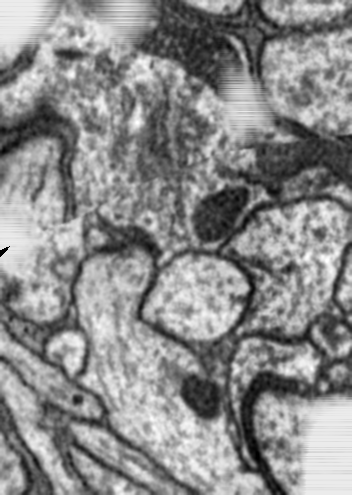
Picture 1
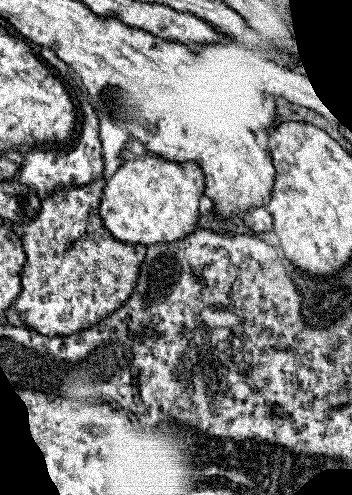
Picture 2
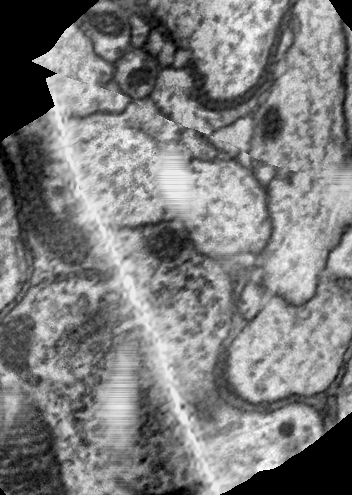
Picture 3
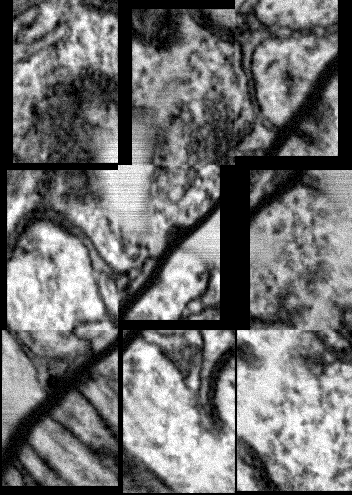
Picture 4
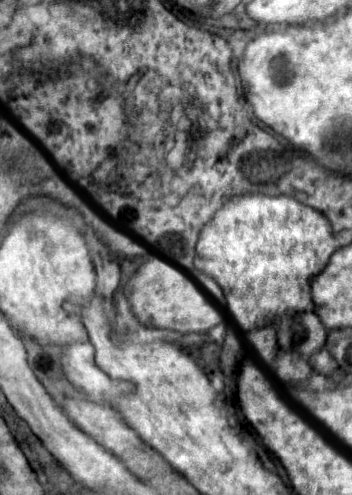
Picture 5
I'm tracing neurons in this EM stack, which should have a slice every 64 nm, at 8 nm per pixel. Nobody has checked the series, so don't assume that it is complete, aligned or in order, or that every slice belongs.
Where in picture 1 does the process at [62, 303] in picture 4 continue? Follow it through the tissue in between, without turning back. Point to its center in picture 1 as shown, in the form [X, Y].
[36, 246]

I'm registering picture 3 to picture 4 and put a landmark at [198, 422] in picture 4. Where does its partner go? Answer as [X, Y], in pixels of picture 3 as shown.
[278, 93]

